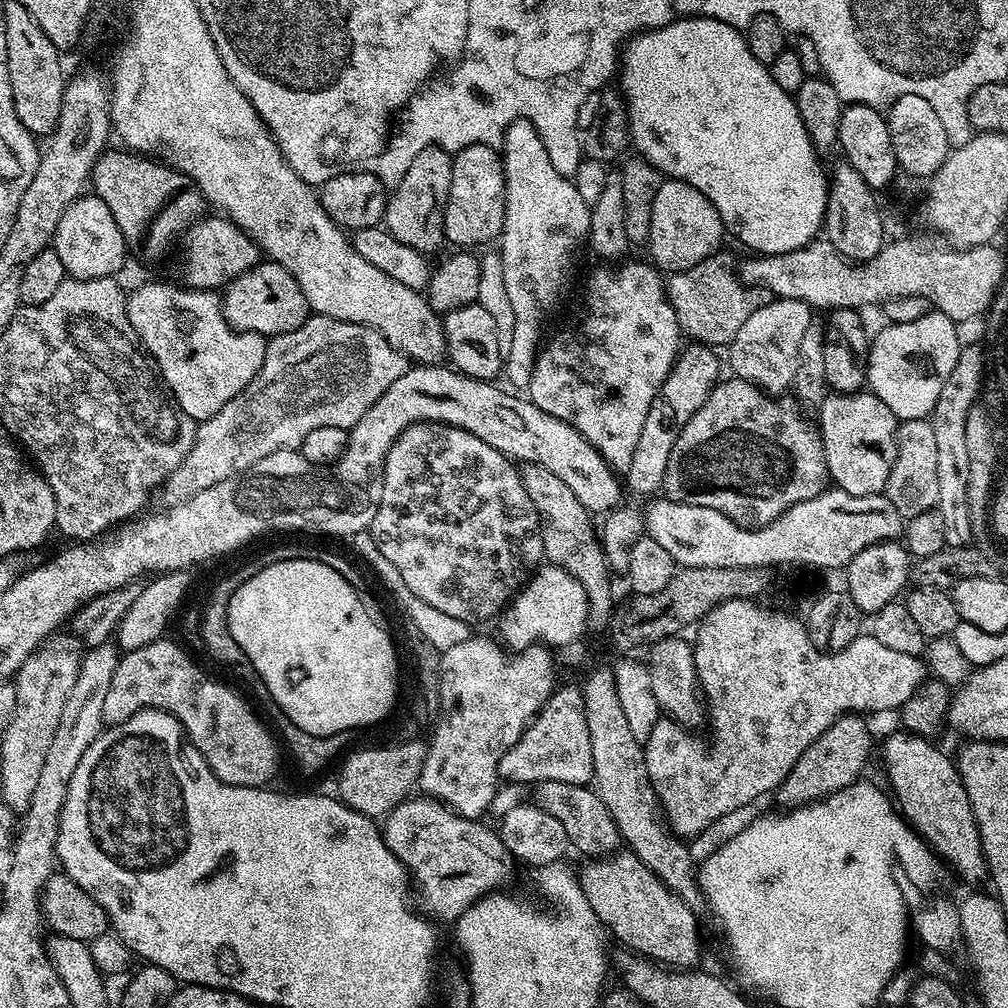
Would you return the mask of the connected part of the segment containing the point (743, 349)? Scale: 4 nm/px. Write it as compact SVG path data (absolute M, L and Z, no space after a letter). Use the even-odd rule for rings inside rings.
M773 298L769 304L754 310L732 343L727 345L726 364L732 367L731 375L769 394L787 393L796 383L798 345L806 334L806 326L810 326L813 319L813 309L801 300Z

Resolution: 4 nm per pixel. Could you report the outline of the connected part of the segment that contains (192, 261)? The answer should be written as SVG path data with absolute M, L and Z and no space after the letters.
M208 214L191 224L182 237L184 244L184 280L192 290L220 290L261 263L262 253L233 220L220 214Z

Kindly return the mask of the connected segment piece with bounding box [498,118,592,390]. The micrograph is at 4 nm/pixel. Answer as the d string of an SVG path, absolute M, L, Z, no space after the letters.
M515 120L504 131L502 159L506 202L504 225L498 237L498 251L502 262L502 282L506 286L506 295L510 297L510 306L514 309L514 326L507 337L506 351L502 356L502 376L513 384L509 384L513 389L524 390L528 387L536 354L546 336L544 323L547 322L548 315L555 310L556 303L559 302L560 295L572 276L572 263L576 260L576 251L579 250L580 244L582 248L587 241L592 210L589 204L582 202L582 194L578 194L571 179L554 170L554 162L550 162L550 154L546 154L546 146L542 146L542 138L529 120Z

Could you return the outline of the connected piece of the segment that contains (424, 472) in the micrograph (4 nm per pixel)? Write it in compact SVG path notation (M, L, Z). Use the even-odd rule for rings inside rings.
M411 424L398 434L398 438L390 446L390 454L386 454L382 498L378 502L378 510L372 519L370 531L374 538L374 546L378 546L378 550L382 550L382 554L392 563L394 570L402 574L402 582L410 586L410 591L415 596L422 598L426 606L434 606L434 610L450 614L450 618L462 618L462 622L469 626L476 626L479 620L488 620L491 616L499 617L537 565L544 560L540 519L534 510L534 502L530 502L530 494L526 494L526 486L522 486L517 465L498 450L494 450L494 446L482 442L482 438L474 438L474 434L449 424Z

